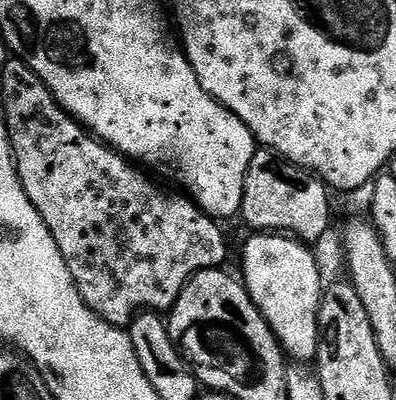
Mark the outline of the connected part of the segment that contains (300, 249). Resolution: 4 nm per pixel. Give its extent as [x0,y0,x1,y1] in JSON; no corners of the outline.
[240,233,321,365]

